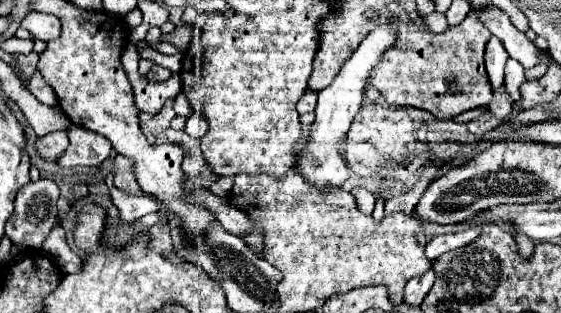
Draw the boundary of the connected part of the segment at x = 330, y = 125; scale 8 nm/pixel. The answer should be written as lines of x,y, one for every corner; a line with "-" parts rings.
383,22
375,26
367,38
359,44
359,48
353,52
353,56
343,64
343,68
337,72
335,80
319,92
317,108
315,108
315,122
311,126
309,142
299,150
297,158
297,168
301,168
303,176
307,176
315,186
327,188
327,186
343,186
345,180
349,178
349,166
345,164
341,152
339,152
339,142
345,138
345,132
349,130
355,114
361,110
361,104
365,100
365,86
369,84
371,72
377,68
379,60
383,58
383,52
387,48
395,46
395,22

